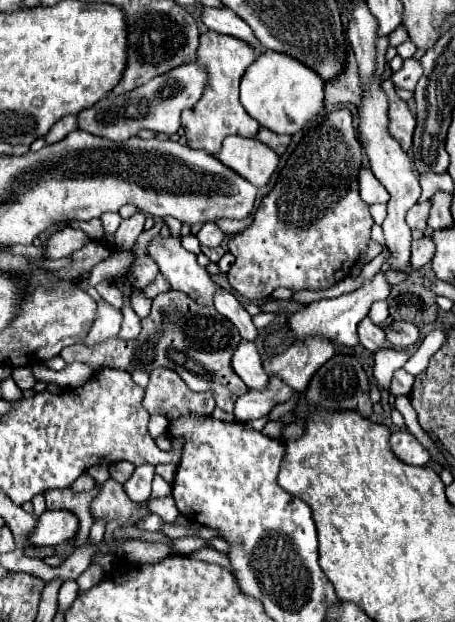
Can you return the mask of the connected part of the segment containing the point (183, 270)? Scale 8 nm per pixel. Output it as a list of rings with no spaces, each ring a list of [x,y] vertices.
[[[157,235],[149,245],[149,257],[159,265],[159,271],[167,277],[173,289],[185,291],[199,305],[213,305],[213,293],[221,289],[205,267],[201,267],[193,253],[183,249],[181,241],[175,237],[163,239]]]

